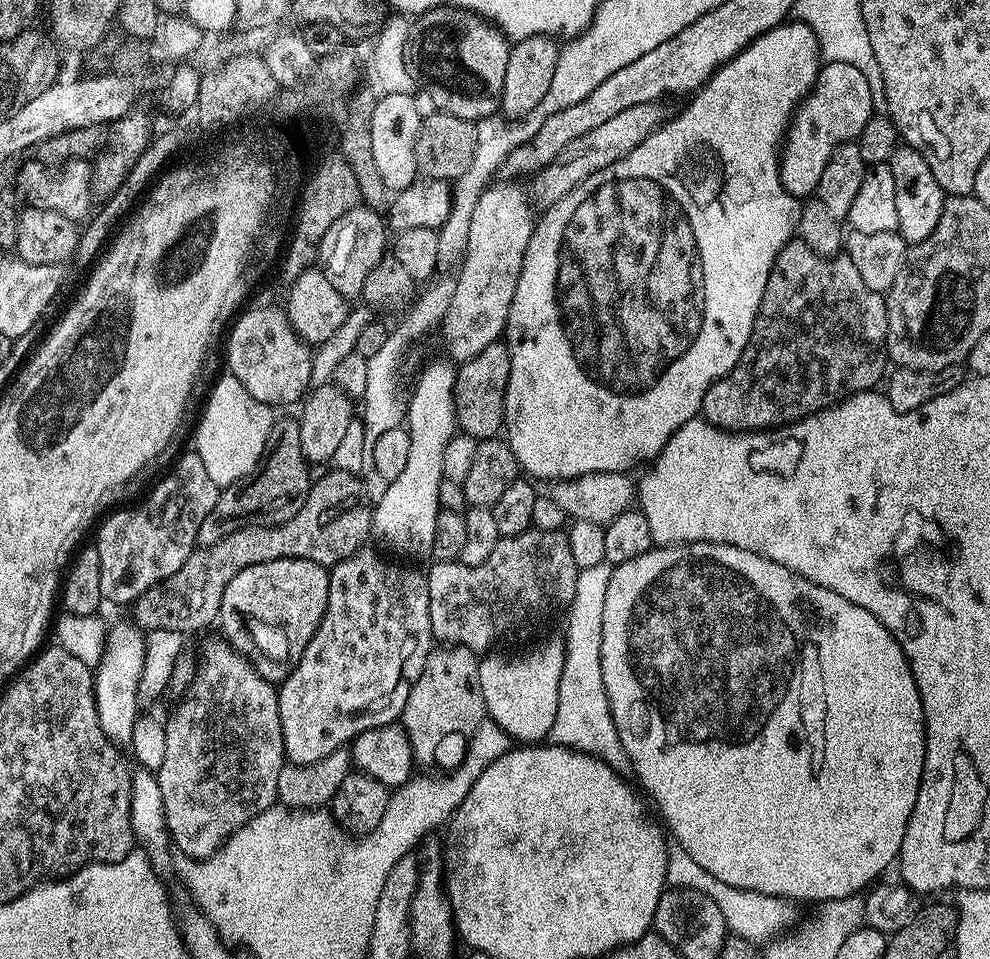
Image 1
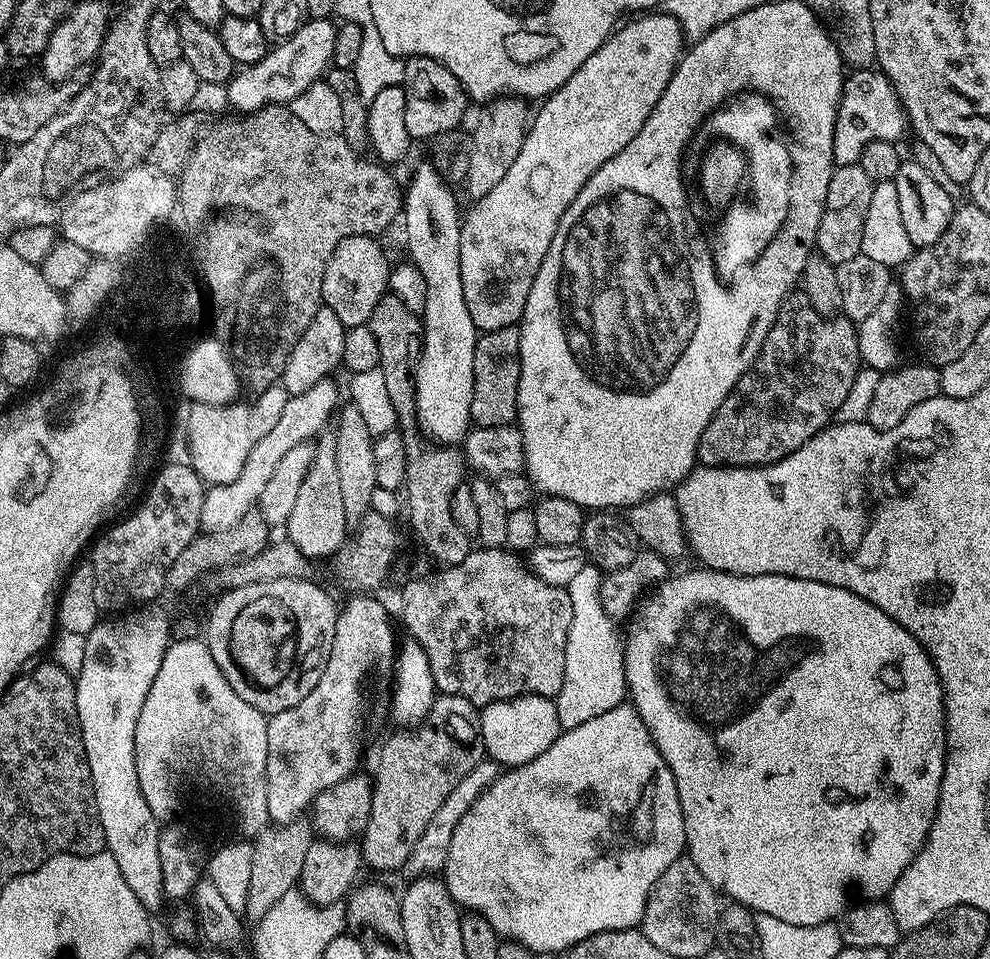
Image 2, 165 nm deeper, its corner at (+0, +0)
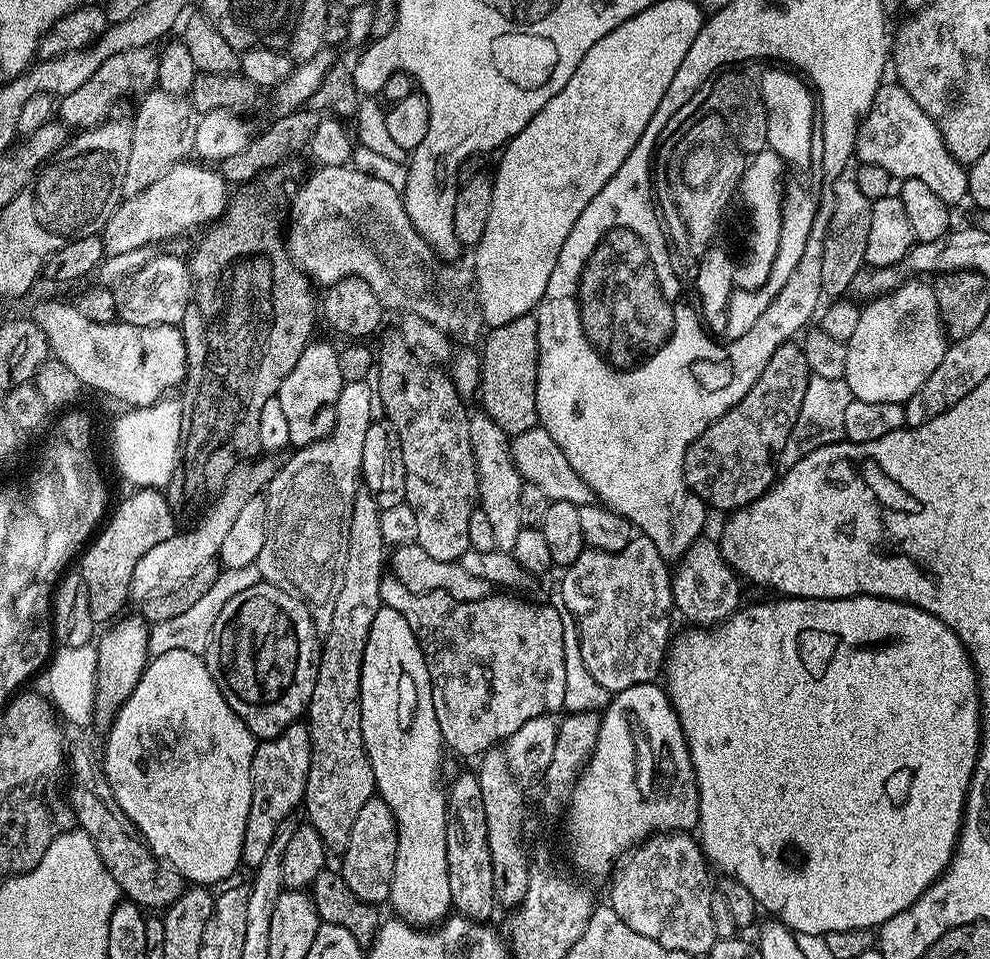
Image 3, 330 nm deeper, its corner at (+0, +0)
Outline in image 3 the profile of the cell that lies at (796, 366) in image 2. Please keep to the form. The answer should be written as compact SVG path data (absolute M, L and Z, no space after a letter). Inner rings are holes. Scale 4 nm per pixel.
M796 342L778 346L778 350L774 350L774 358L766 362L766 370L762 370L758 382L750 386L746 398L726 410L722 418L712 423L689 446L684 459L686 486L702 503L707 504L709 509L716 511L717 508L718 511L724 512L723 514L731 514L737 508L747 508L776 483L782 446L786 446L786 438L790 438L790 430L798 418L798 410L802 406L809 379L810 373L803 347Z

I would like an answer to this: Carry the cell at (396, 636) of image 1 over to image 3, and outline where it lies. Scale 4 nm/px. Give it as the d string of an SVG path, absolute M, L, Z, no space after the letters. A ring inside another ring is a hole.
M297 722L286 726L282 734L257 743L254 762L250 766L250 818L246 818L246 834L242 838L242 861L255 870L270 851L270 842L283 820L293 815L292 811L301 807L306 790L306 778L310 774L312 742L308 725Z

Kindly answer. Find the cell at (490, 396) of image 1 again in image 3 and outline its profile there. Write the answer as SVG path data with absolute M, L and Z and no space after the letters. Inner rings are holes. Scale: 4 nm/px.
M529 314L522 318L514 318L514 322L506 322L506 326L488 328L483 337L484 352L480 357L480 396L479 407L509 438L522 434L526 430L537 427L540 415L536 405L536 383L538 382L538 322L535 315Z

